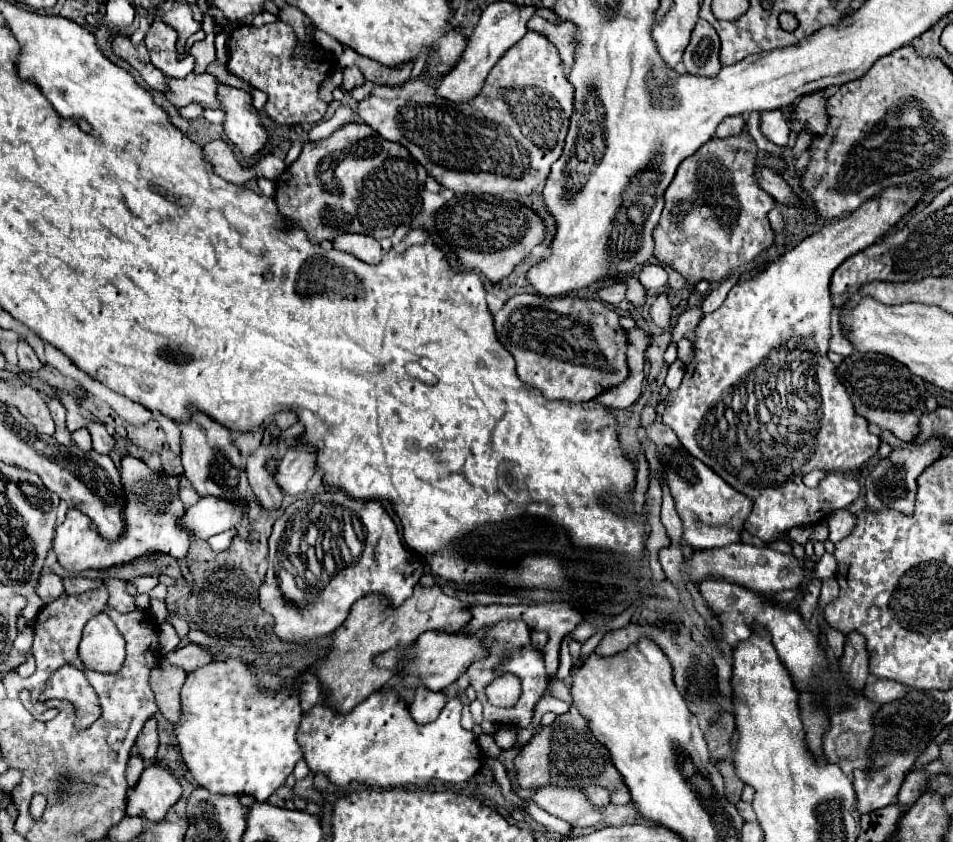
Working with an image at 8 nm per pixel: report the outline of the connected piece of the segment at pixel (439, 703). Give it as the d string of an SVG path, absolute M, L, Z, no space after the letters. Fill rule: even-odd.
M418 688L408 712L416 724L426 724L432 722L444 706L446 706L444 692L422 692L422 688Z

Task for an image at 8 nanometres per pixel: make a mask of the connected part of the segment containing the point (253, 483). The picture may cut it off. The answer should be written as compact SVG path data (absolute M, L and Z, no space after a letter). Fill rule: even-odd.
M276 444L260 446L246 462L248 482L254 496L260 500L262 508L268 512L278 512L284 500L284 494L272 480L272 472L276 468Z

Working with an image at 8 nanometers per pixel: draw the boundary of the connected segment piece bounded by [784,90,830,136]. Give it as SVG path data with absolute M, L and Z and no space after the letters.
M824 90L804 94L790 112L784 112L784 118L804 124L812 136L822 136L830 124L830 118L826 116Z

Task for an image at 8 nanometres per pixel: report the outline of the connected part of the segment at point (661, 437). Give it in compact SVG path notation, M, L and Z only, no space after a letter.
M656 422L646 428L646 432L652 444L644 450L644 456L650 462L650 474L662 472L662 480L666 480L670 486L670 492L676 500L676 510L684 522L682 544L692 546L694 550L706 550L742 542L740 534L744 532L744 522L752 512L752 500L730 488L730 484L726 484L706 464L690 456L670 426Z

